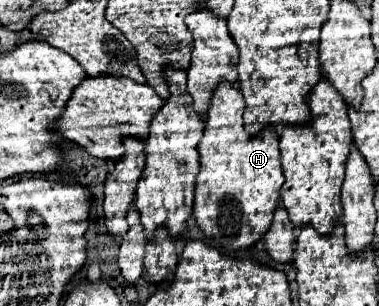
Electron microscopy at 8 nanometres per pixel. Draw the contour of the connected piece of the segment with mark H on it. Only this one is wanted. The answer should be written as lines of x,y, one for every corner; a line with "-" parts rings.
223,79
213,91
211,105
205,117
205,133
197,151
201,155
201,169
195,185
193,215
201,231
207,237
215,239
217,247
223,253
235,255
235,251
253,245
269,229
273,221
273,211
279,201
279,189
285,181
281,171
281,161
279,161
279,135
271,125
263,127
263,131
259,131
253,137
247,135
243,129
243,95
235,83
229,83

